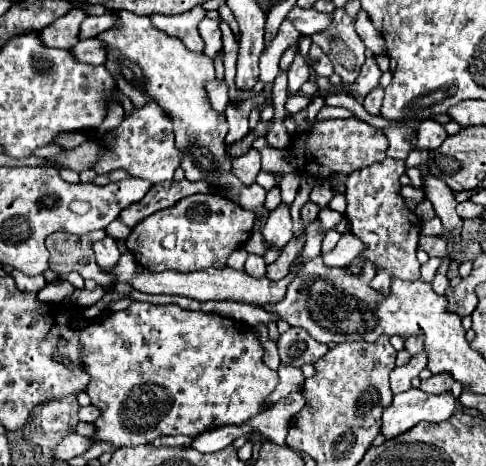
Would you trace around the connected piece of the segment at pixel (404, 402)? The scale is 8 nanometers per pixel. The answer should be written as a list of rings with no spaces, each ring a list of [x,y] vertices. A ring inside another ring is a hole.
[[[410,388],[396,394],[392,404],[382,414],[382,434],[396,438],[398,434],[414,428],[418,422],[442,422],[454,414],[456,398],[452,392],[426,394],[420,388]]]

